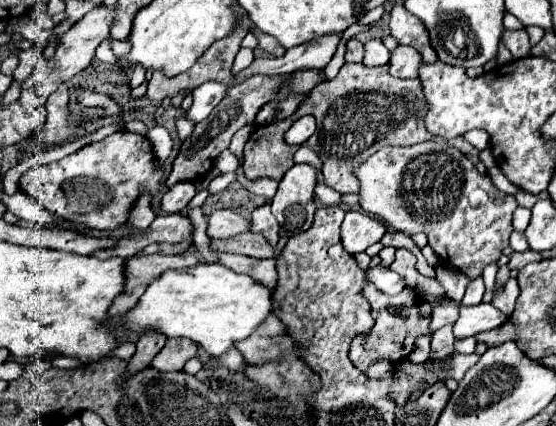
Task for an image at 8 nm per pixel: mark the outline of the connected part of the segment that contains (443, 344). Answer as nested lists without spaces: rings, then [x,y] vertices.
[[[446,325],[433,334],[429,356],[431,359],[442,359],[453,354],[455,337],[452,328],[452,325]]]

